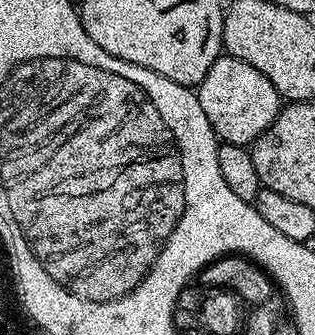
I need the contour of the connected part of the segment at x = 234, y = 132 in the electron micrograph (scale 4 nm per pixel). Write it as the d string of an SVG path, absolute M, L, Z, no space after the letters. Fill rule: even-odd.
M219 56L214 61L204 80L198 83L196 93L214 135L222 142L237 146L253 144L270 127L272 120L276 120L280 109L280 99L276 88L272 88L272 80L268 80L264 72L256 72L252 64L229 56Z

